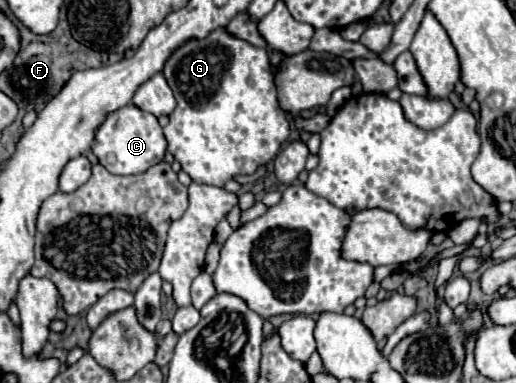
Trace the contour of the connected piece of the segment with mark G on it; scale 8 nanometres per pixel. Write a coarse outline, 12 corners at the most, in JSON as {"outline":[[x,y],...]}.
{"outline":[[216,29],[166,61],[164,137],[222,187],[288,139],[266,49]]}

